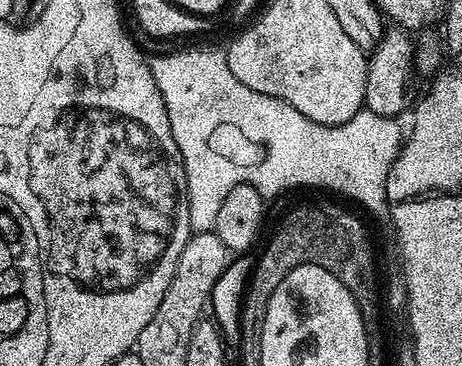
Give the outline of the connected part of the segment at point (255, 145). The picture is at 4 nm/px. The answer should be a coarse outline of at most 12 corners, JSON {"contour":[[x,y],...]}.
{"contour":[[223,49],[150,65],[193,231],[229,188],[325,186],[385,209],[396,118],[323,126]]}

